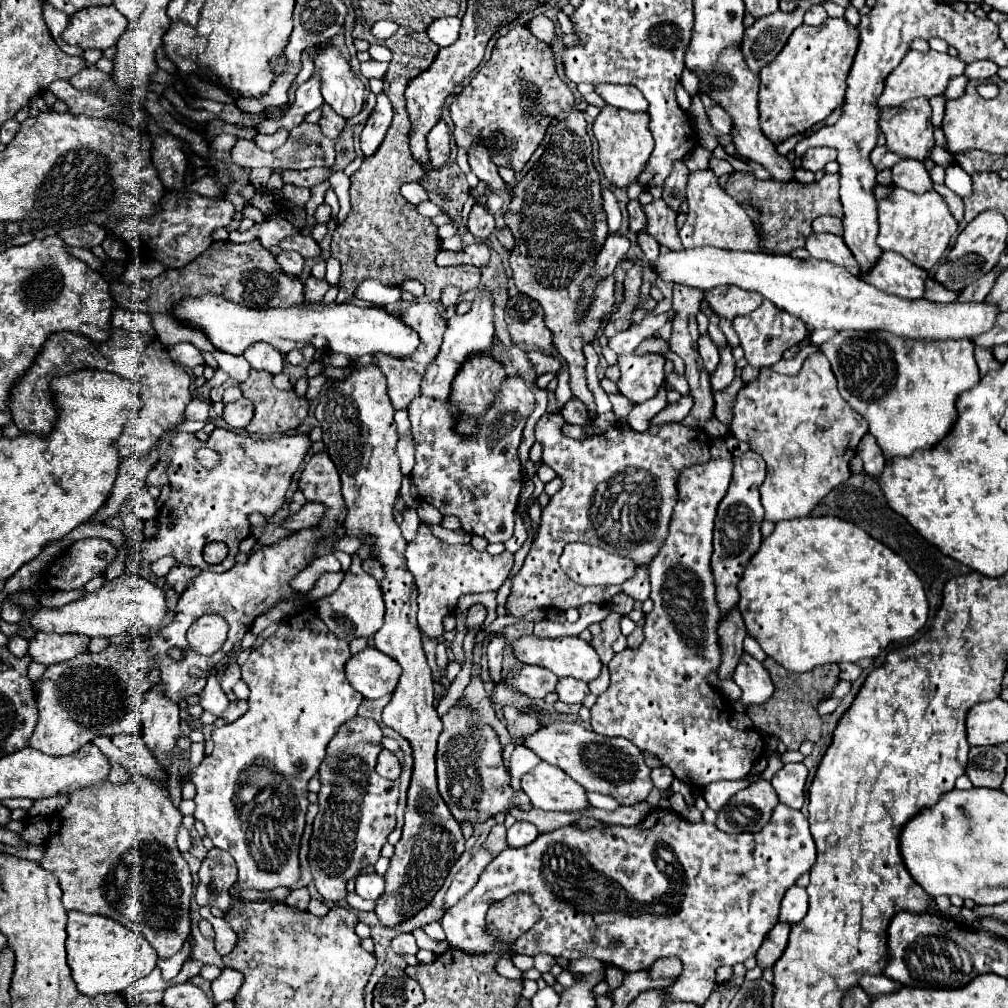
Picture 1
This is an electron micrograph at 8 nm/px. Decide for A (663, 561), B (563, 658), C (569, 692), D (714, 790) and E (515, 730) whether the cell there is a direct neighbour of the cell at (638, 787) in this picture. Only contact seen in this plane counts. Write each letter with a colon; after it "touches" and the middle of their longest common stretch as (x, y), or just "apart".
A: touches (618, 736)
B: apart
C: apart
D: apart
E: touches (530, 733)

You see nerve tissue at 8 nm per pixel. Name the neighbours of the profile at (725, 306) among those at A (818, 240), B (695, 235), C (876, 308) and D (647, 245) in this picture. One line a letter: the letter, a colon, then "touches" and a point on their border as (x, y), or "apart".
A: apart
B: apart
C: touches (736, 287)
D: apart

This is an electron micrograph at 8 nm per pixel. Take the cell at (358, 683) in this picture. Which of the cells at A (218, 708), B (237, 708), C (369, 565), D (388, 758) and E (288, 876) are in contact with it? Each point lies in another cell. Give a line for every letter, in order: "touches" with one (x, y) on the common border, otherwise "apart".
A: apart
B: apart
C: apart
D: apart
E: touches (348, 680)

